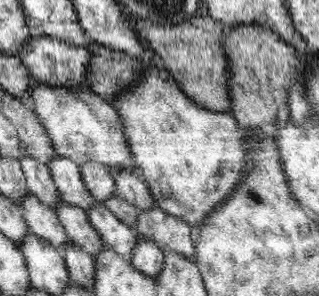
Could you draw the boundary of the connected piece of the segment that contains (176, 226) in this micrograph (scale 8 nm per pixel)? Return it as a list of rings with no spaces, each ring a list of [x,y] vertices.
[[[155,206],[153,210],[140,212],[135,227],[163,251],[173,250],[190,260],[194,259],[196,245],[190,233],[190,225],[178,217],[168,215]]]

